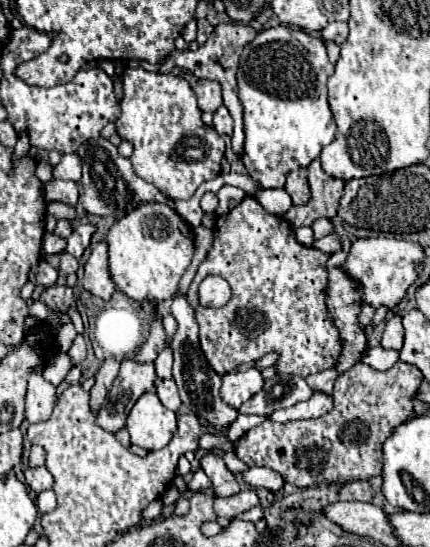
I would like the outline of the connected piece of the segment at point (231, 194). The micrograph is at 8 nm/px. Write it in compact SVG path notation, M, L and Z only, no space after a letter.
M224 184L224 186L218 190L220 206L216 208L216 214L218 214L218 216L224 216L224 214L230 210L230 208L228 208L230 200L240 202L244 196L246 196L246 192L244 192L244 190L240 190L240 188L236 188L236 186L228 186L228 184Z

